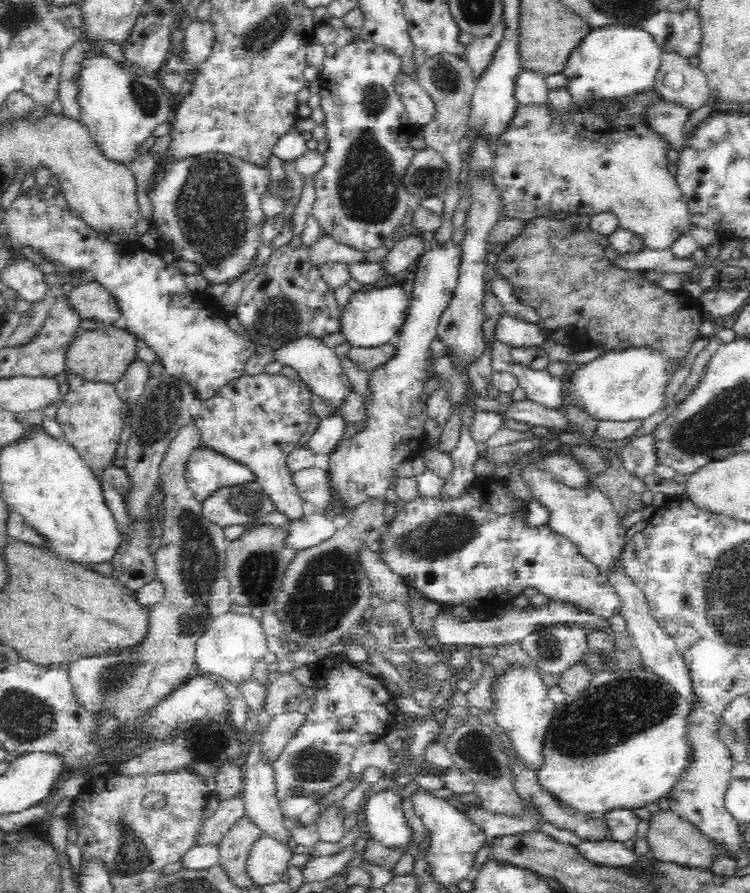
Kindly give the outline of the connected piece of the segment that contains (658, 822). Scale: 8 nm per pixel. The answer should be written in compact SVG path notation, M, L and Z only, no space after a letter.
M670 808L651 814L645 838L648 854L657 863L674 864L686 869L709 870L716 855L714 845L706 841L698 828Z

